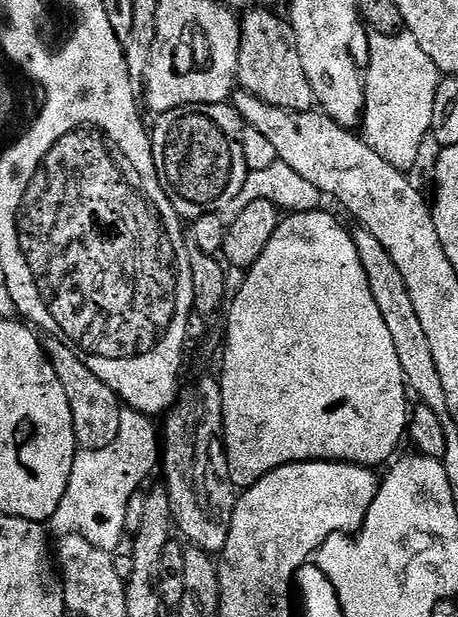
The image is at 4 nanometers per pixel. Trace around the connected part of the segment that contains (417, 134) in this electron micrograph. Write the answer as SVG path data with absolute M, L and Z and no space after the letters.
M407 30L392 36L373 31L370 36L362 137L387 163L410 172L420 158L423 141L431 133L437 85L442 75L418 40Z

